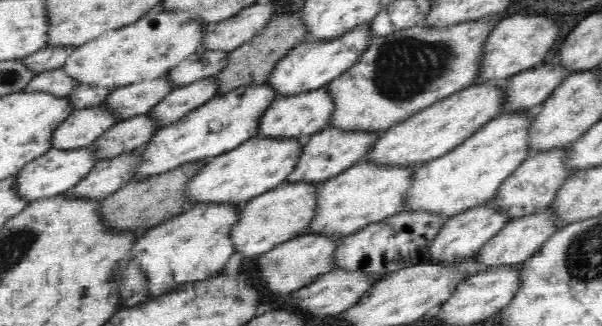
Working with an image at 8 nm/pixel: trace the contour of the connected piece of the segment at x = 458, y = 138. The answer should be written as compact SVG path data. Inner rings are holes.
M501 82L471 84L466 89L412 114L403 122L379 132L362 160L377 167L406 169L416 168L447 154L447 151L465 142L466 138L500 113L499 104L503 102L499 91L501 84Z

